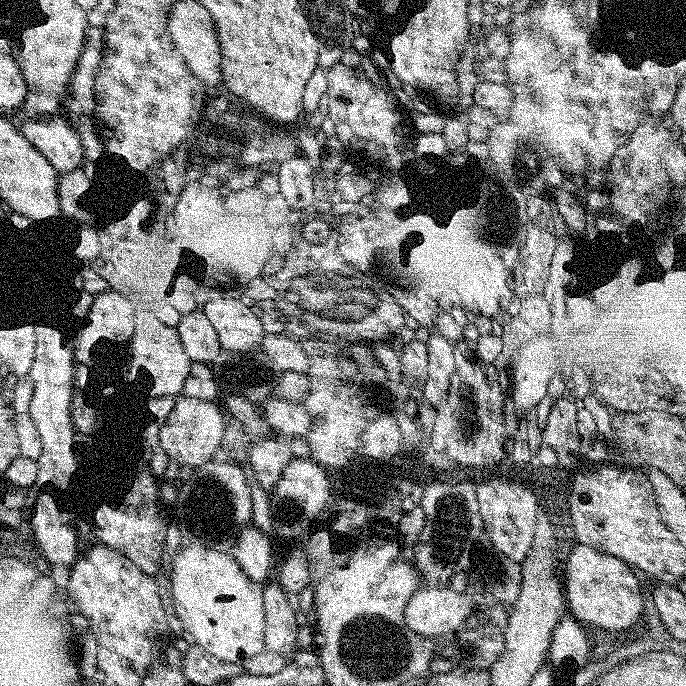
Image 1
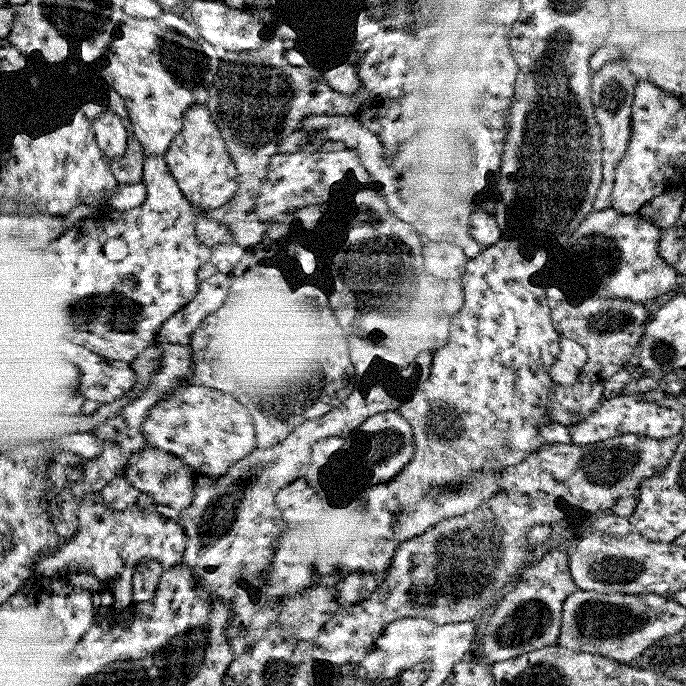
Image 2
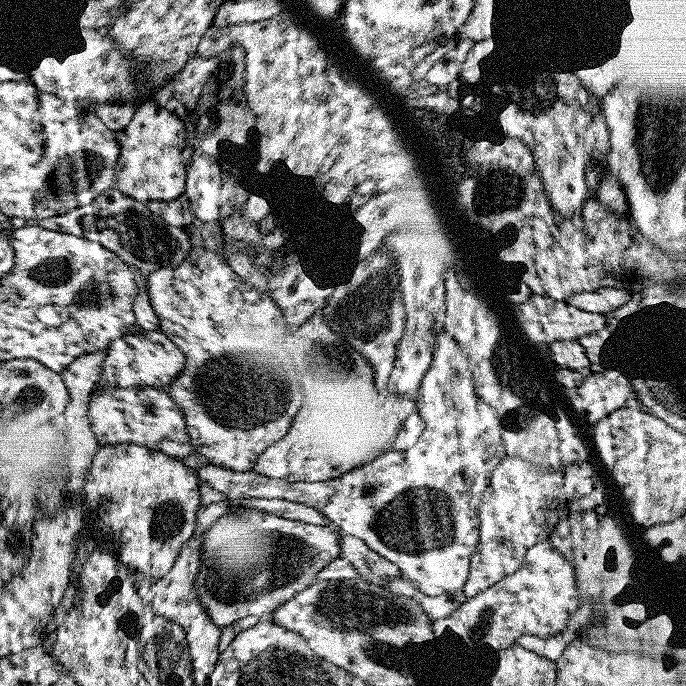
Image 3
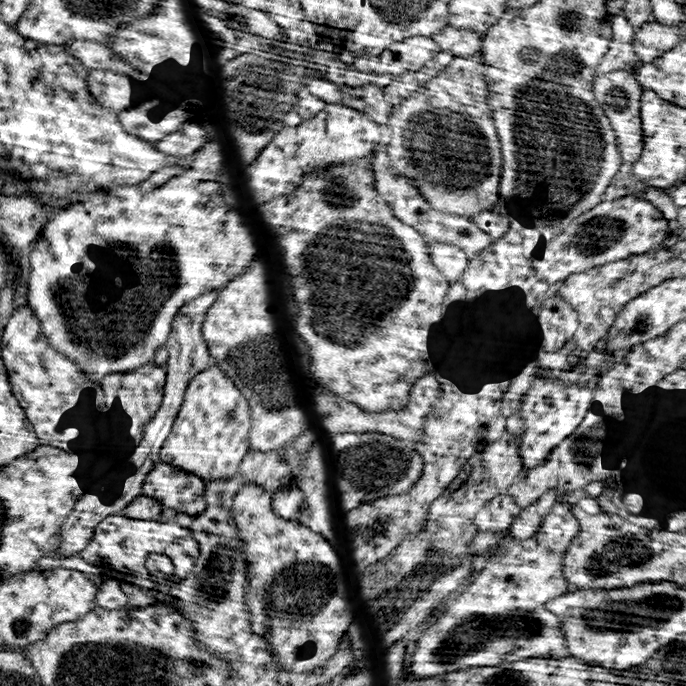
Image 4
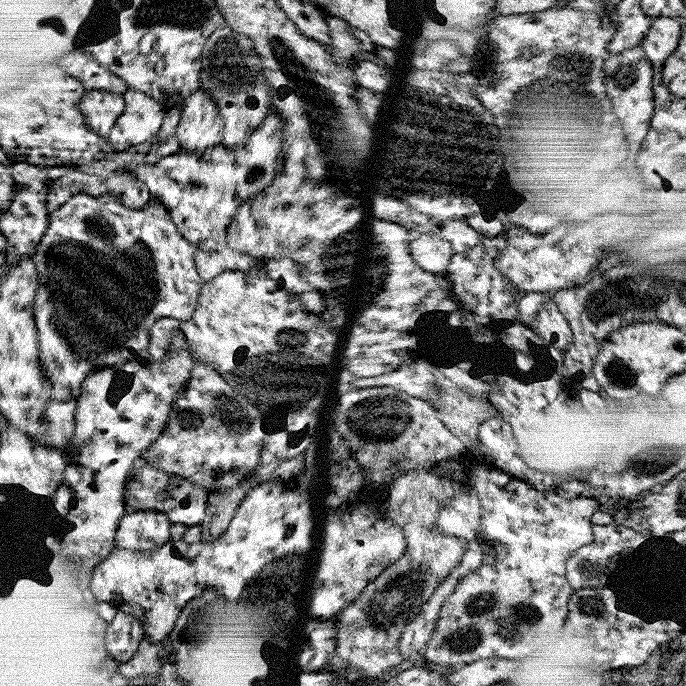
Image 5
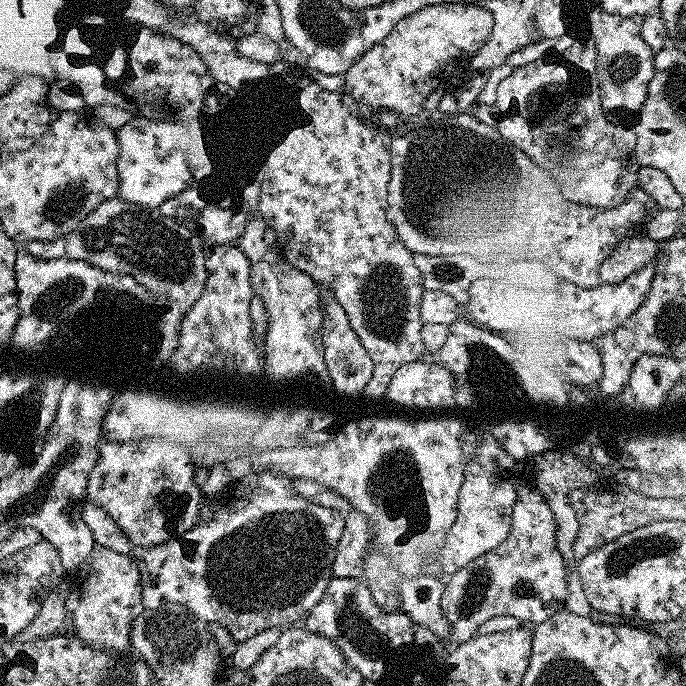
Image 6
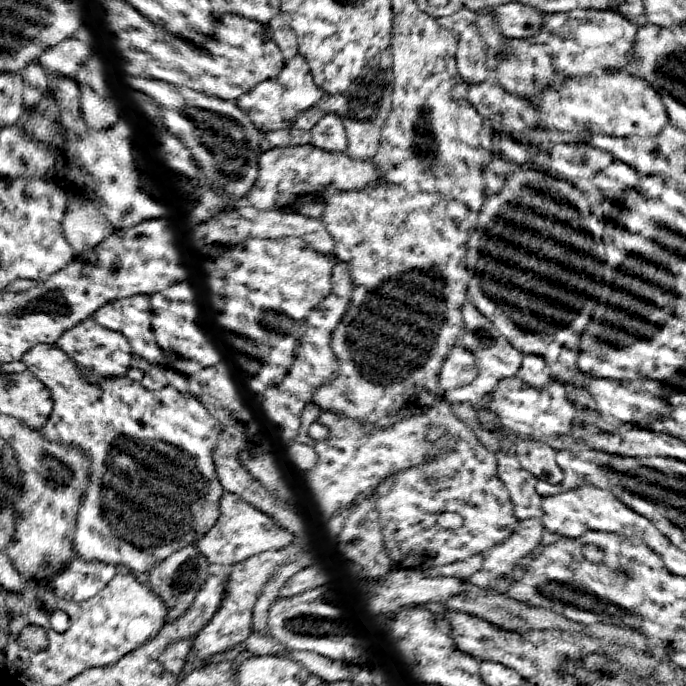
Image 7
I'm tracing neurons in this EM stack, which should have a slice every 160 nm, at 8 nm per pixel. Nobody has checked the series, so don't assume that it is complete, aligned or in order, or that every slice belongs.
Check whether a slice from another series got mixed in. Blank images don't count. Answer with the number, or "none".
1

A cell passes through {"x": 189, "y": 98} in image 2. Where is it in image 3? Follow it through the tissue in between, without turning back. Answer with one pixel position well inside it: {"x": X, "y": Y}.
{"x": 77, "y": 66}

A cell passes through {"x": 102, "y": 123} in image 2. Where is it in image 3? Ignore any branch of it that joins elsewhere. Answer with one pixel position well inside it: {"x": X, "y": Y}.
{"x": 153, "y": 165}

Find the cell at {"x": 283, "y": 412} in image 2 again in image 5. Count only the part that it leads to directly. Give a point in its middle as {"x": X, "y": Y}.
{"x": 269, "y": 349}

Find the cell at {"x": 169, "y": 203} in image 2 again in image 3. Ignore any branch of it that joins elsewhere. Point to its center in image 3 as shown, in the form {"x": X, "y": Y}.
{"x": 62, "y": 270}

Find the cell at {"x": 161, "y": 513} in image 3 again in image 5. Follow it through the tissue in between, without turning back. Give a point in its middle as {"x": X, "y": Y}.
{"x": 144, "y": 531}

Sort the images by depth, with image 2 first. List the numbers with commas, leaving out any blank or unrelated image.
2, 4, 5, 7, 6, 3

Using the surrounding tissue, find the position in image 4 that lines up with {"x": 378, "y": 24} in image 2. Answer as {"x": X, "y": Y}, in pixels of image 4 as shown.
{"x": 374, "y": 15}

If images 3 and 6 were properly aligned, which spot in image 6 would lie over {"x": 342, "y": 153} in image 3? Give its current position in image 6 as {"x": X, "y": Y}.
{"x": 329, "y": 204}

